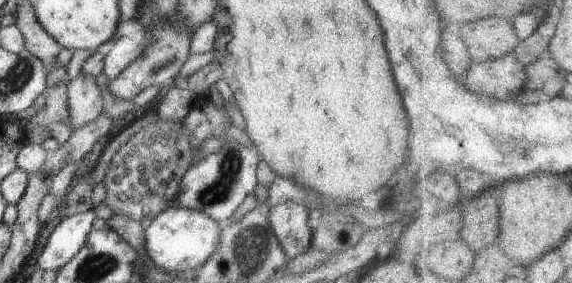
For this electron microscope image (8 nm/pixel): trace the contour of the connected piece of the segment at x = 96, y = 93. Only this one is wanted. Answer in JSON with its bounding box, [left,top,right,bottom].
[67,75,103,129]

